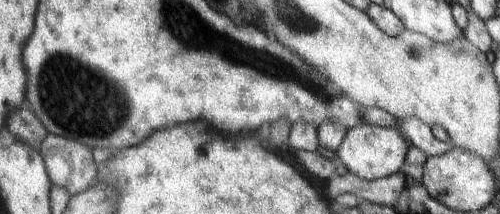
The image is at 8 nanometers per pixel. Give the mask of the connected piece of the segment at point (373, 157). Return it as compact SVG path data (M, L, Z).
M361 124L346 130L345 137L335 152L342 161L342 170L357 175L359 179L373 181L400 171L410 144L391 127L379 127L373 124Z

